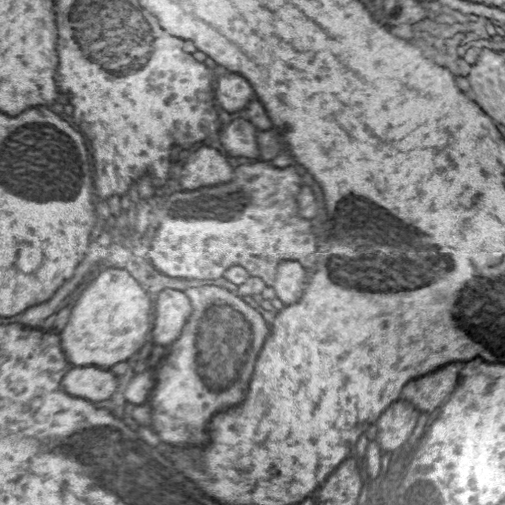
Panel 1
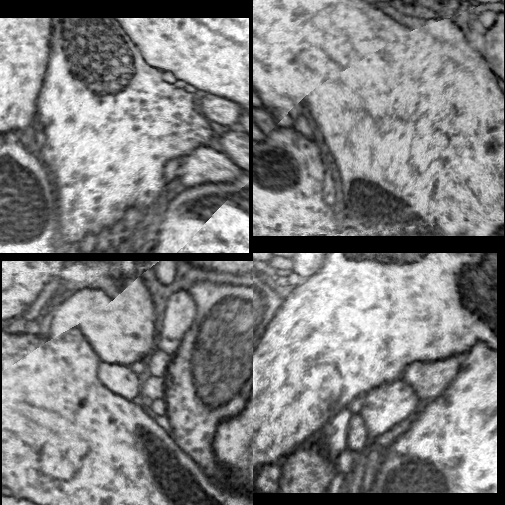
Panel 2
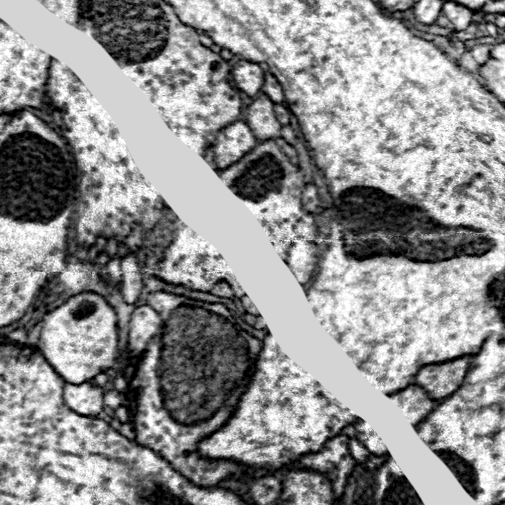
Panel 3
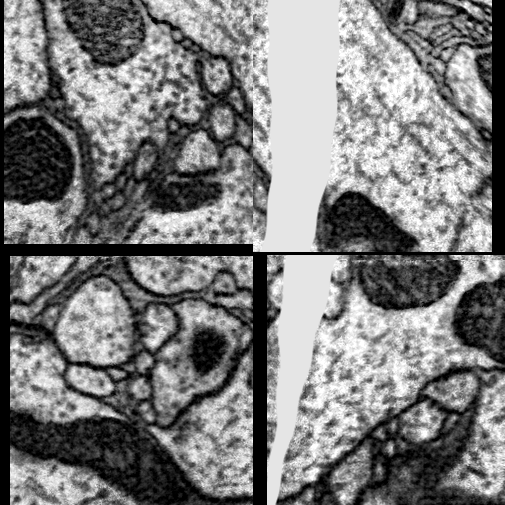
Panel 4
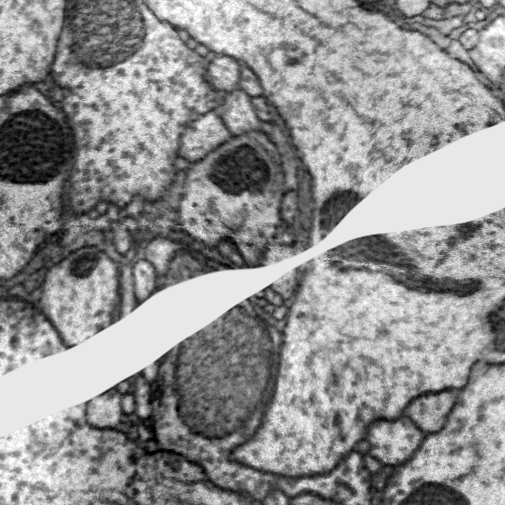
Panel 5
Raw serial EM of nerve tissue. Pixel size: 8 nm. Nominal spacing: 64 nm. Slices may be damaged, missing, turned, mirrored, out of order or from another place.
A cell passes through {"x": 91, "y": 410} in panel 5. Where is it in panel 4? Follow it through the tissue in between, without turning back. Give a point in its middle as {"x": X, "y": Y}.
{"x": 93, "y": 382}

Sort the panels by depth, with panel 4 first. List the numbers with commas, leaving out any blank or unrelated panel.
4, 1, 2, 3, 5

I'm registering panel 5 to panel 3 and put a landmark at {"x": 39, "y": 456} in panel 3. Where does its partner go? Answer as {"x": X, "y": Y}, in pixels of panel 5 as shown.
{"x": 59, "y": 472}

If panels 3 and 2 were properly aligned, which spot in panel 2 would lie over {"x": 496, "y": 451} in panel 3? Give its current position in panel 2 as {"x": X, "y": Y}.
{"x": 472, "y": 456}

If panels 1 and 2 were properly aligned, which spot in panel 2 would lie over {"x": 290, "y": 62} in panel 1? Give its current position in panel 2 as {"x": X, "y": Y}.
{"x": 273, "y": 42}

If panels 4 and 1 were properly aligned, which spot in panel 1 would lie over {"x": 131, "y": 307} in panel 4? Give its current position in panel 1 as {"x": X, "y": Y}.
{"x": 150, "y": 298}

